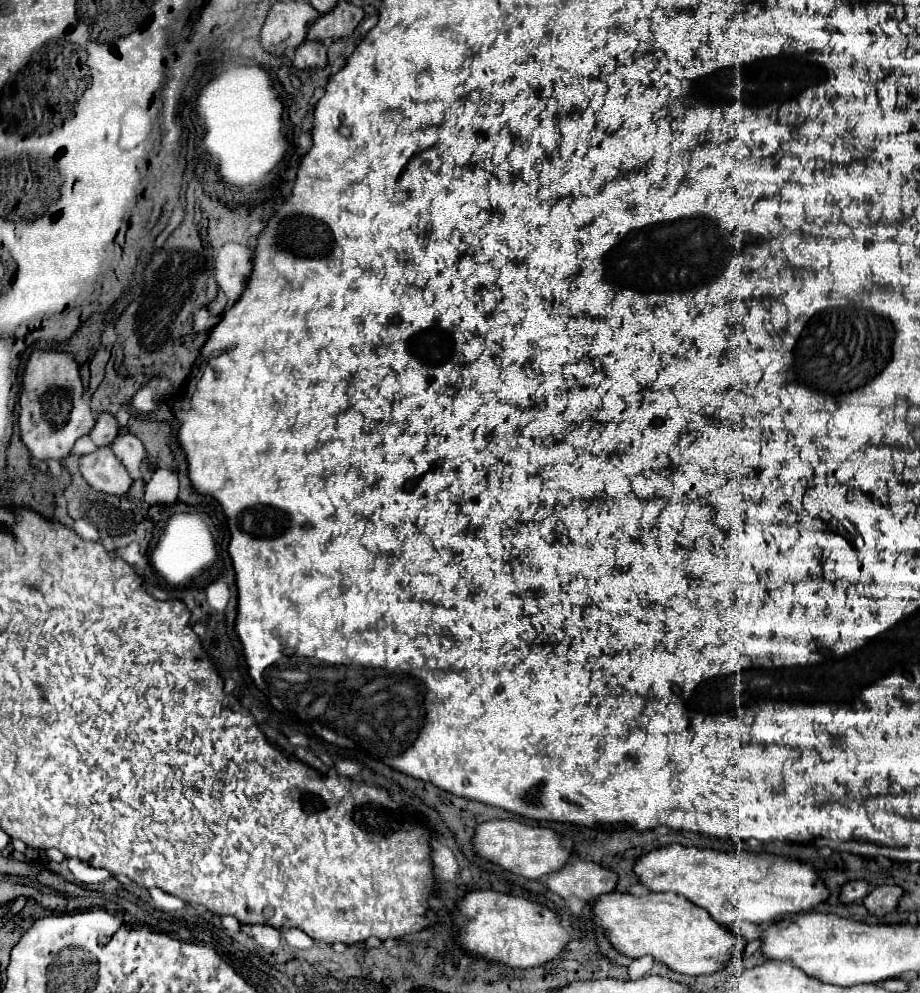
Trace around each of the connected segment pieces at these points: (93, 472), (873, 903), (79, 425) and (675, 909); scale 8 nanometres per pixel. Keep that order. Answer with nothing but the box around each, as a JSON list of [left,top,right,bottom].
[[81,447,133,497],[865,885,903,917],[19,351,95,463],[593,893,745,975]]

